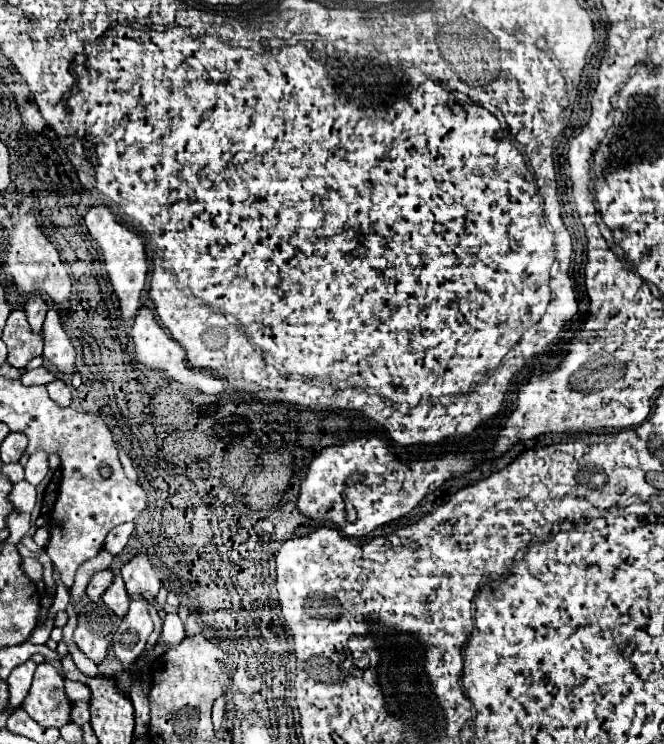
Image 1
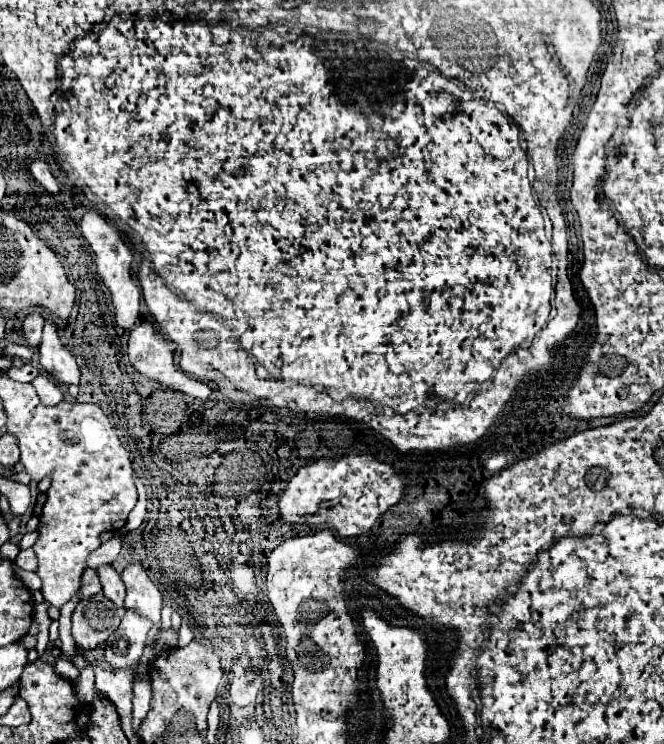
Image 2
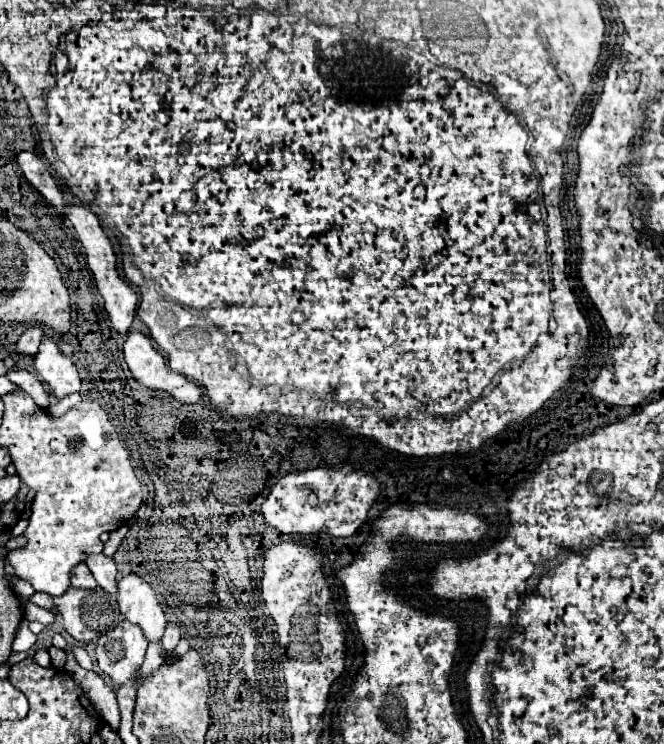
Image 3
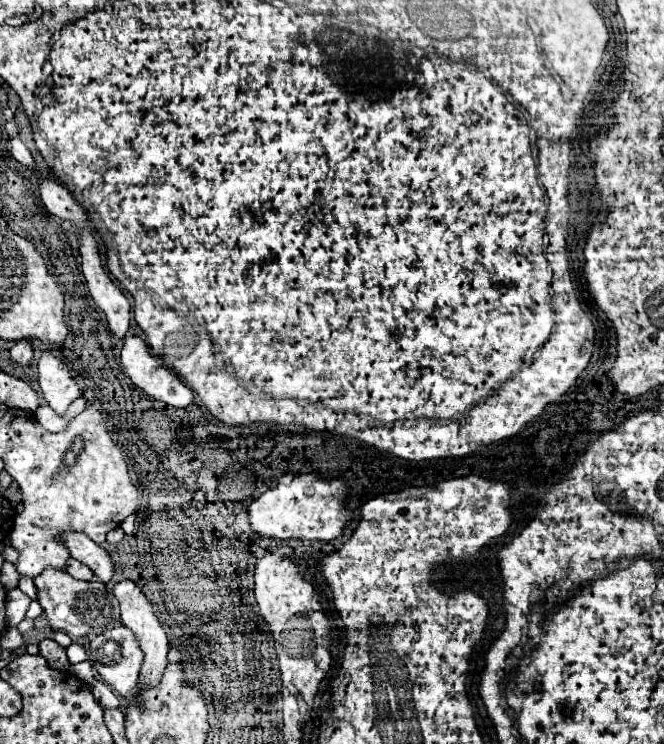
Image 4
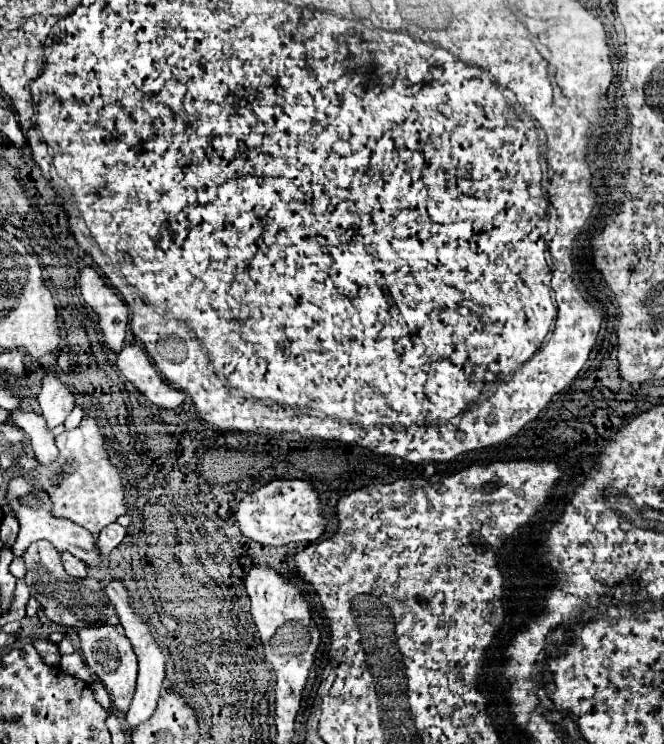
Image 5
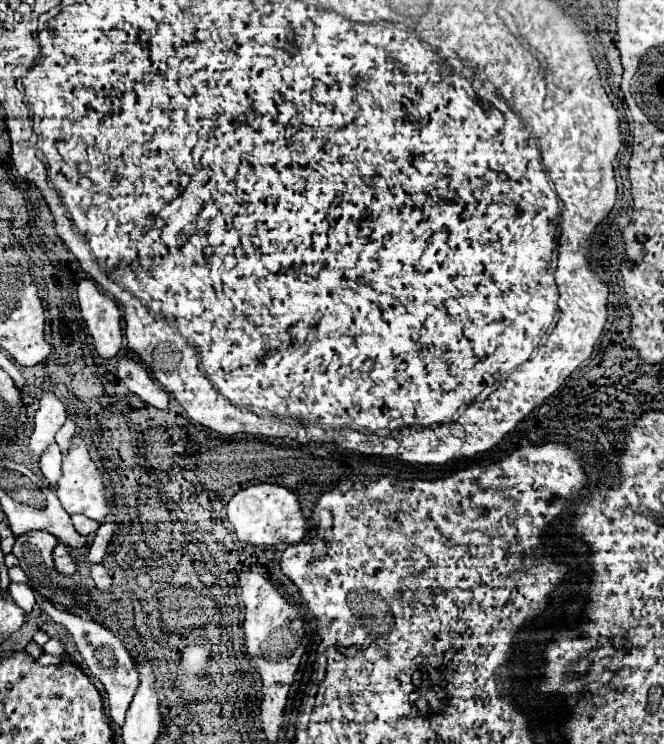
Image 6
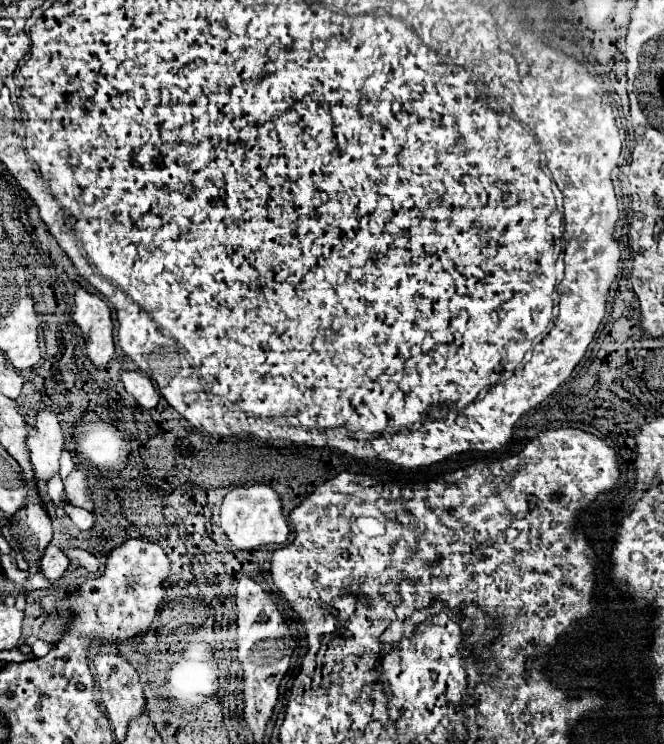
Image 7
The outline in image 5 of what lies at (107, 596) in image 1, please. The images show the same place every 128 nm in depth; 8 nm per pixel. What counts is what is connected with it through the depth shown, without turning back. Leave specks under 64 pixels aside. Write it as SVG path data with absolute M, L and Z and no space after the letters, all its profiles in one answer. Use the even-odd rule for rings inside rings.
M14 474L10 478L6 500L8 500L8 506L12 508L16 520L20 520L20 532L18 532L18 538L16 538L14 546L12 546L12 552L16 556L22 556L22 552L28 548L30 542L46 538L46 540L50 540L54 544L54 548L58 552L68 550L70 554L74 554L76 558L80 558L82 562L86 562L90 566L96 566L100 562L100 554L96 552L96 544L94 544L92 534L86 528L80 528L78 524L74 524L72 520L60 520L60 518L52 516L50 496L42 488L32 486L32 480L28 480L24 474Z

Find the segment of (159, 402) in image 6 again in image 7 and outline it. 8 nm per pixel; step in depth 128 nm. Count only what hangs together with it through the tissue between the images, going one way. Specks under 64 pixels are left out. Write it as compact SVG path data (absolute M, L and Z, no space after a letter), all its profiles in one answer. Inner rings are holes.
M124 372L122 382L124 382L126 392L130 392L142 408L154 408L158 404L160 400L158 390L154 388L152 380L142 376L140 372Z

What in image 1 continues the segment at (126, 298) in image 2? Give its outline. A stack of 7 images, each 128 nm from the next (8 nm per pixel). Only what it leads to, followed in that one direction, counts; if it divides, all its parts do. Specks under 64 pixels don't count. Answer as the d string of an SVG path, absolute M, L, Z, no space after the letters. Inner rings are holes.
M94 206L88 210L88 218L86 218L86 226L90 236L98 242L102 254L104 254L104 264L108 270L108 278L114 286L114 292L120 300L120 310L122 310L122 318L130 320L136 316L136 312L140 310L142 302L140 302L140 292L144 288L146 282L146 252L142 246L142 240L136 232L124 228L122 224L118 224L112 216L112 212L106 206Z

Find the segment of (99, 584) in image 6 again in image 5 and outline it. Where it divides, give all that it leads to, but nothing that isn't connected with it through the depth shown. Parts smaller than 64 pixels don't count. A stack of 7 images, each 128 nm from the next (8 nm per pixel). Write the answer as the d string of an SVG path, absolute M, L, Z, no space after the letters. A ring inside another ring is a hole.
M112 580L104 586L110 602L114 604L116 612L118 612L118 618L120 618L120 624L124 626L126 630L126 636L128 640L132 642L134 646L134 652L138 656L138 684L136 684L136 692L134 692L134 698L132 698L132 704L130 704L130 710L126 714L126 722L130 728L136 728L138 724L144 724L144 720L148 720L152 716L152 712L156 710L156 704L158 704L158 698L160 698L160 692L162 692L162 680L164 680L164 654L160 650L160 646L154 642L154 638L150 636L150 630L148 626L130 610L130 604L128 604L128 592L126 588L122 586L122 582L118 580Z

